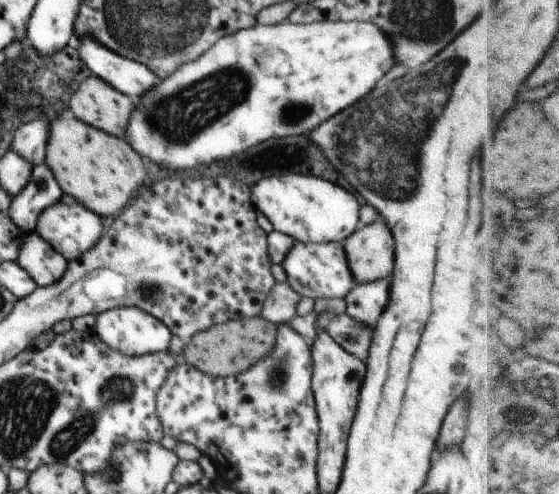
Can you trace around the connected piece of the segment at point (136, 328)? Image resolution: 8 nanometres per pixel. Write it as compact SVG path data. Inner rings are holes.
M135 306L116 307L96 316L93 330L99 339L126 356L142 356L168 351L172 332L160 320Z

